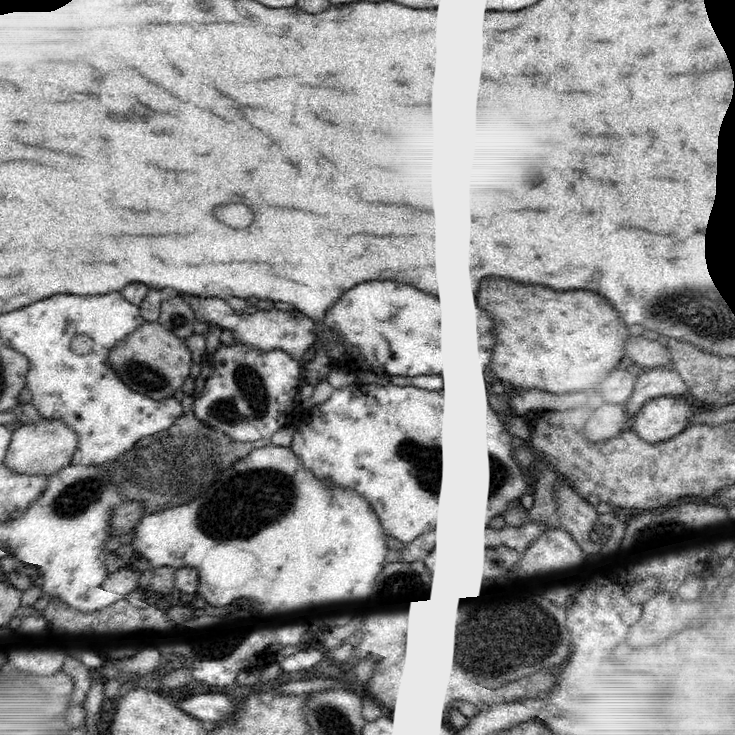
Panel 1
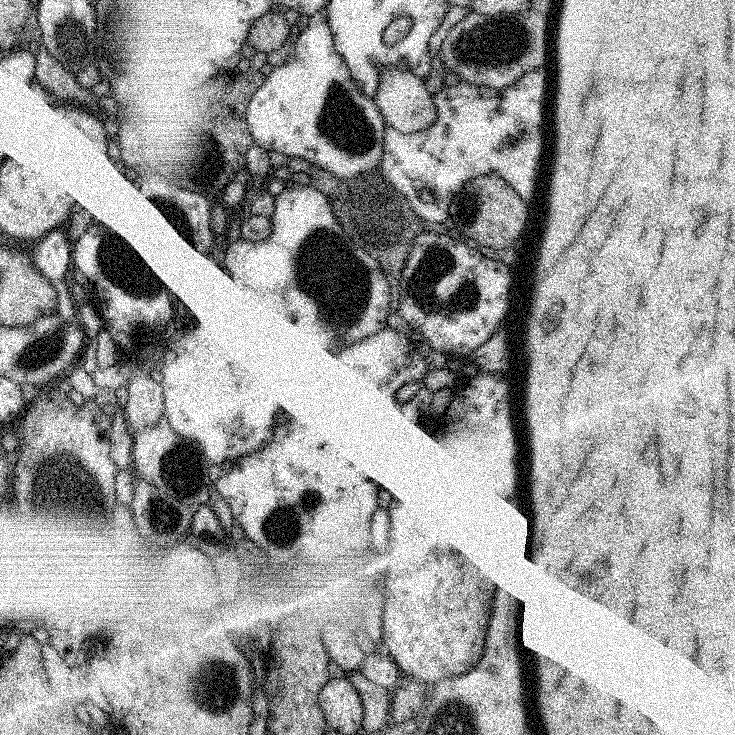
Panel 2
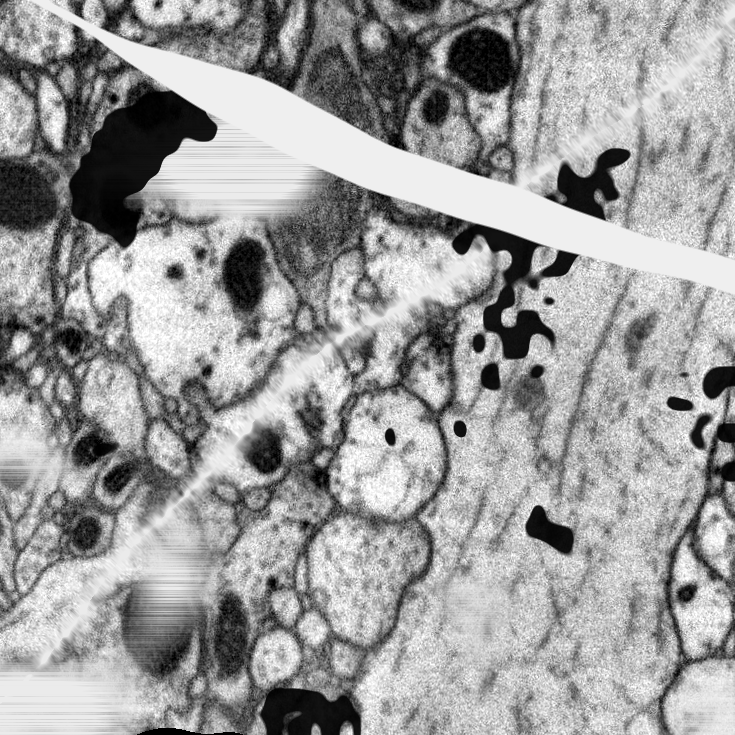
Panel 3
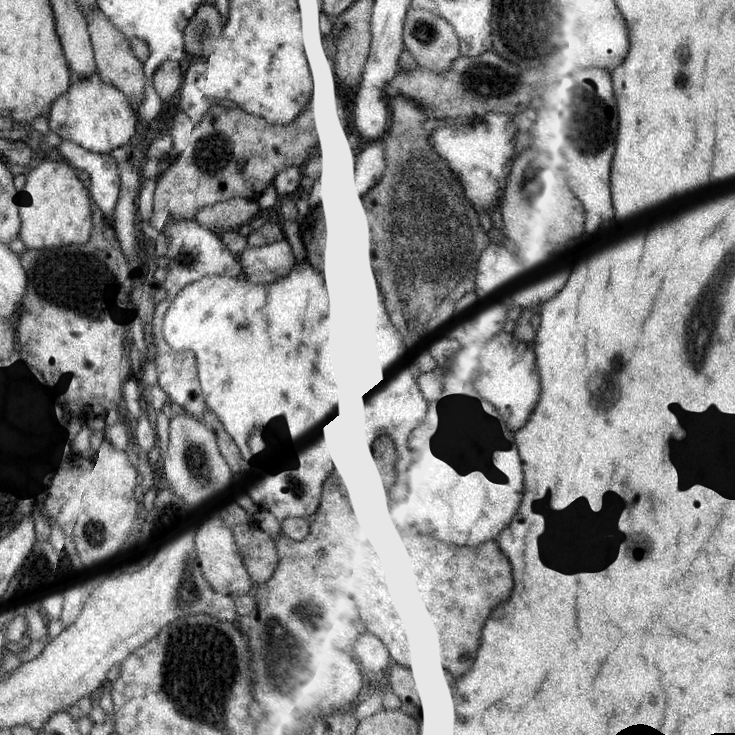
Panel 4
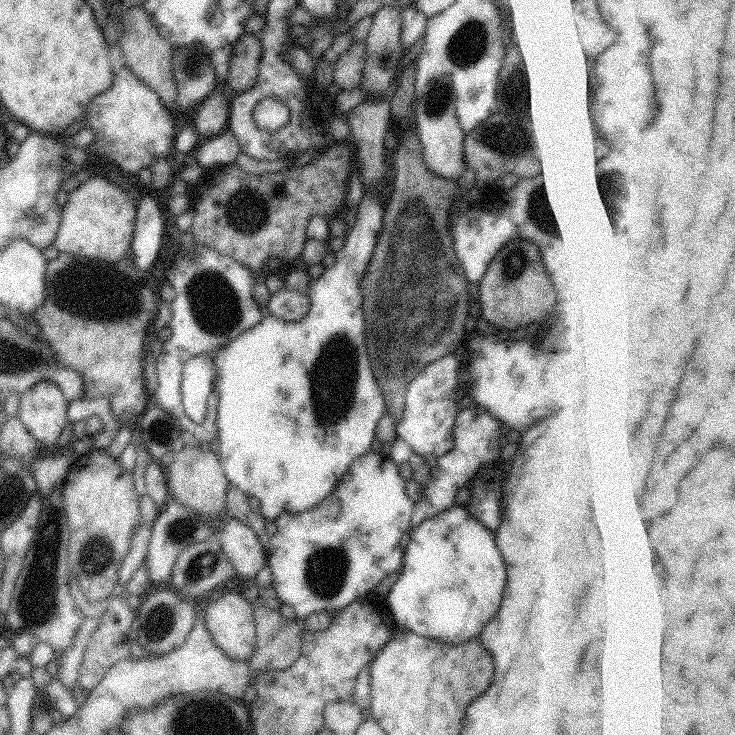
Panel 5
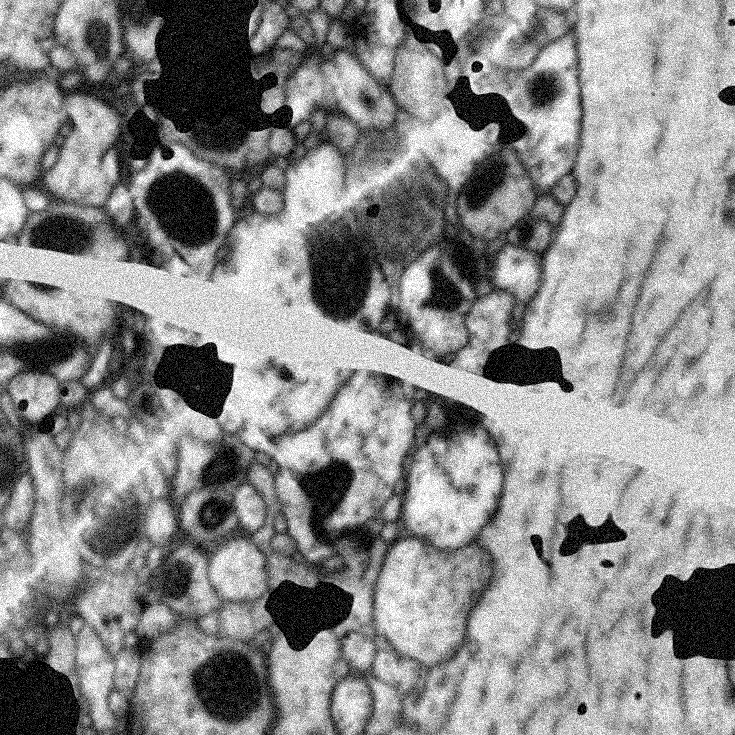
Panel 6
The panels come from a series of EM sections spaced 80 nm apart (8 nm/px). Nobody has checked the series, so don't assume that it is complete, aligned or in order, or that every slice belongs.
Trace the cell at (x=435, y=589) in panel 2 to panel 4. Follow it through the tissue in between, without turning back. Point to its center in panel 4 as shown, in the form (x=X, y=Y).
(x=437, y=595)

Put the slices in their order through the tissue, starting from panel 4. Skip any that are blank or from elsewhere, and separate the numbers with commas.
4, 3, 5, 6, 1, 2

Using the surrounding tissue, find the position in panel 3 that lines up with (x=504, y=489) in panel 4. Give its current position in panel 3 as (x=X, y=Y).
(x=429, y=476)

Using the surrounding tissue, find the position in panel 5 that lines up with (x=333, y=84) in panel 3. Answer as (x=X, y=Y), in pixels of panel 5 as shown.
(x=416, y=234)

